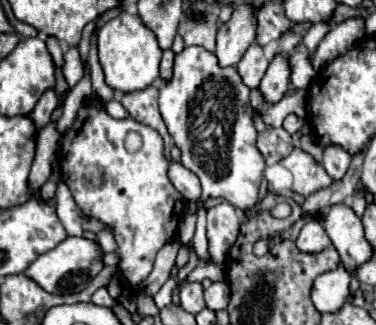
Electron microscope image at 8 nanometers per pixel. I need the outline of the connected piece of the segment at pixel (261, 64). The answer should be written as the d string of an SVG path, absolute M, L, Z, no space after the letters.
M251 44L249 50L243 54L243 58L239 60L237 70L249 88L259 88L259 82L267 70L267 66L269 66L269 60L265 58L263 48L259 44Z

